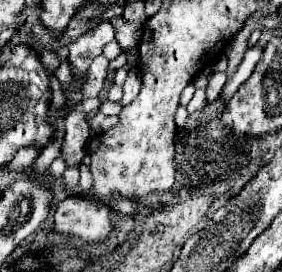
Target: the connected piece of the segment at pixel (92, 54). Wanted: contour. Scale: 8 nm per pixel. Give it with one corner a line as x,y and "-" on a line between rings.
100,22
96,28
88,30
78,40
74,40
68,46
68,50
70,50
68,58
70,58
72,68
76,68
78,74
80,74
80,70
82,72
88,70
90,62
102,52
102,46
108,44
108,42
112,42
114,36
116,36
114,26
110,22

